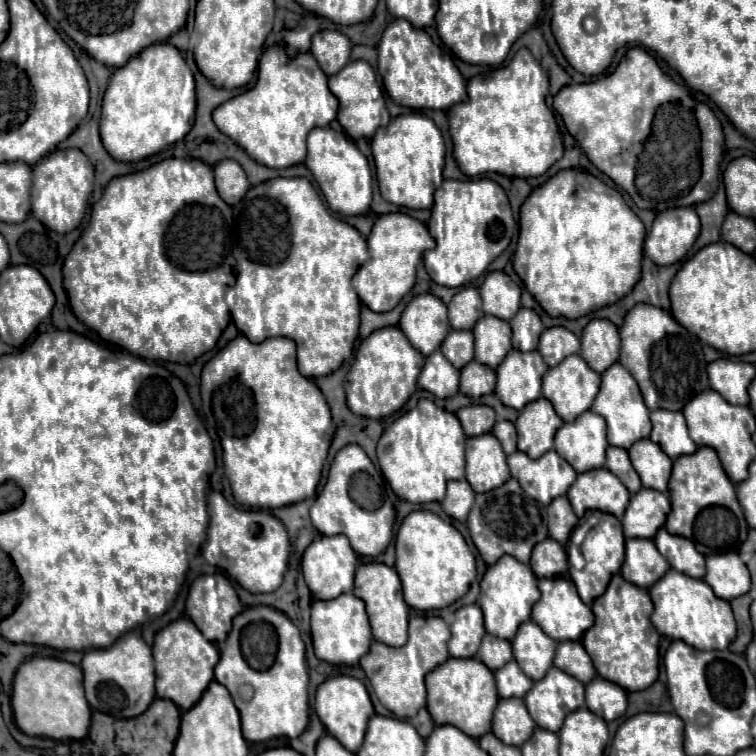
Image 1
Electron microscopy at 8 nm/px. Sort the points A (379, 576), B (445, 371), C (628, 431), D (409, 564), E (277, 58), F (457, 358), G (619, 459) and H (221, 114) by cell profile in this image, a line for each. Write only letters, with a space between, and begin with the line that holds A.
A
B
C
D
E H
F
G

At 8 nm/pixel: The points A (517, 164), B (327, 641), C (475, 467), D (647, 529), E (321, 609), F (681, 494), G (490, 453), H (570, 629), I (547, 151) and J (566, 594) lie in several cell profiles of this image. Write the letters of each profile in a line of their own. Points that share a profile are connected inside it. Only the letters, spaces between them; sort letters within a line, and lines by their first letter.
A I
B E
C G
D
F
H J

